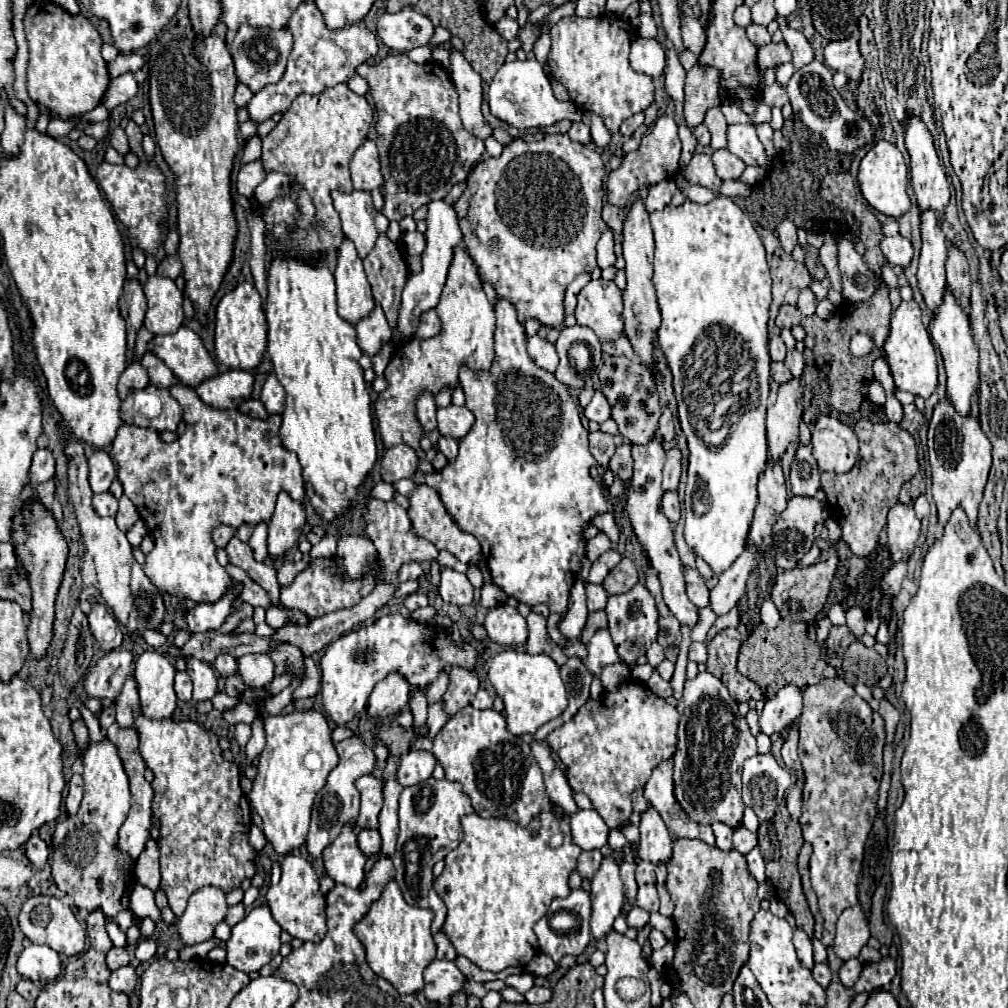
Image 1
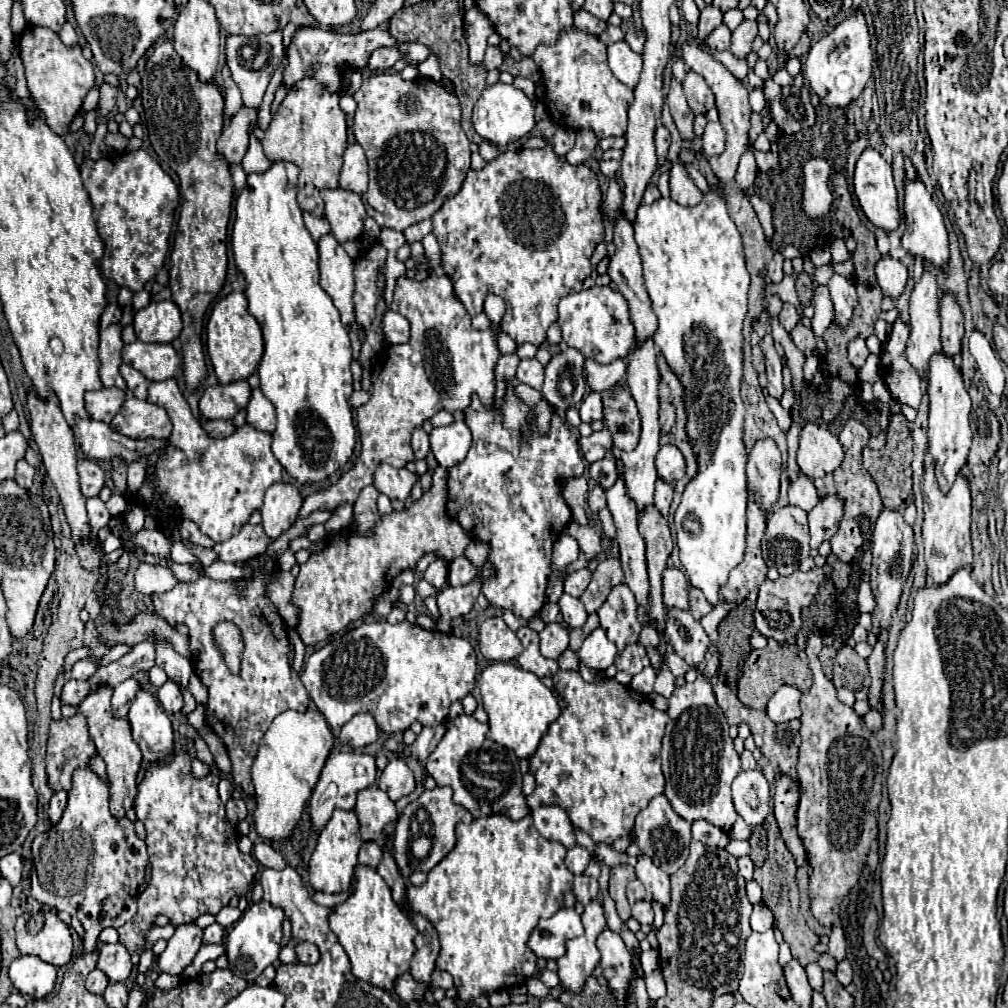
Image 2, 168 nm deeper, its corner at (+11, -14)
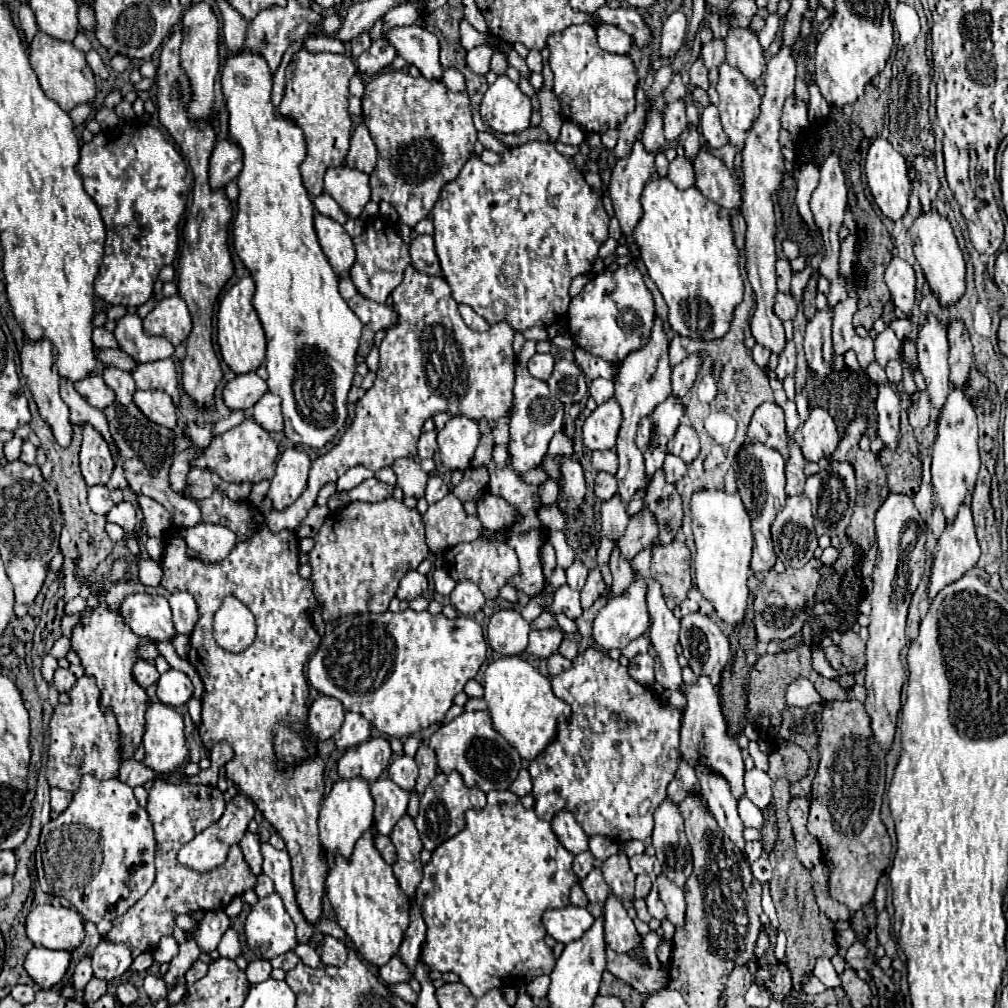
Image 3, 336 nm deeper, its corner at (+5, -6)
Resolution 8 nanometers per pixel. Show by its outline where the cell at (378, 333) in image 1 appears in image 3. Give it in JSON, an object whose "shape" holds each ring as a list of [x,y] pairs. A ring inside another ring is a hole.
{"shape":[[[379,216],[369,224],[365,224],[363,234],[353,238],[353,246],[355,246],[355,264],[351,266],[349,274],[355,288],[369,300],[385,302],[389,294],[401,284],[403,272],[411,264],[407,244],[395,232],[395,224]]]}

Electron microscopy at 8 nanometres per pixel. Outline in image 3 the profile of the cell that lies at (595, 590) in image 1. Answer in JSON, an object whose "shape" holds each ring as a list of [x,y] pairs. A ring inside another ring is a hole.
{"shape":[[[567,584],[559,586],[553,594],[551,602],[553,614],[565,614],[567,618],[579,618],[581,616],[581,604],[579,604],[579,590],[571,590]]]}

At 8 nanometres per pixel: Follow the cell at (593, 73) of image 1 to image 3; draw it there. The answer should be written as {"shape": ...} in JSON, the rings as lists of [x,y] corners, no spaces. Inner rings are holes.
{"shape":[[[583,22],[553,34],[547,40],[547,48],[551,52],[549,66],[555,74],[553,90],[565,120],[575,122],[583,132],[603,134],[609,128],[617,128],[625,116],[635,110],[637,68],[629,56],[601,50],[593,24]]]}

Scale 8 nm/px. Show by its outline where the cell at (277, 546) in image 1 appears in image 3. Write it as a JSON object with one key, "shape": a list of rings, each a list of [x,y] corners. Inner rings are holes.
{"shape":[[[297,446],[281,450],[275,466],[275,476],[267,494],[273,500],[275,510],[287,508],[303,494],[303,490],[307,488],[309,468],[311,460],[307,452],[299,450]]]}

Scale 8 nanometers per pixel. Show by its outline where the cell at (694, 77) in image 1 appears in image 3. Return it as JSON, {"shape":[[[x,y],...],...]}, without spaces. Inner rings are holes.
{"shape":[[[697,58],[697,60],[693,62],[691,70],[689,70],[691,84],[693,84],[693,86],[699,86],[699,88],[703,88],[703,90],[707,90],[707,88],[709,88],[709,78],[707,78],[707,74],[709,74],[709,72],[707,72],[703,60]]]}

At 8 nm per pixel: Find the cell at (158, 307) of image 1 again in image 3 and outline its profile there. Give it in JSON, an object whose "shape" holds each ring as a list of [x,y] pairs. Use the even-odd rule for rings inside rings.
{"shape":[[[181,296],[163,298],[143,320],[143,328],[151,336],[163,336],[173,346],[185,344],[191,332],[191,314]]]}

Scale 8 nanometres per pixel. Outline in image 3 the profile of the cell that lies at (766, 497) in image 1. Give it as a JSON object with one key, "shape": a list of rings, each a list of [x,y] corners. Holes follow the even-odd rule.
{"shape":[[[763,402],[757,406],[749,430],[747,430],[747,442],[759,440],[765,446],[771,446],[779,450],[787,458],[787,434],[785,434],[785,420],[783,420],[783,408],[775,402]]]}

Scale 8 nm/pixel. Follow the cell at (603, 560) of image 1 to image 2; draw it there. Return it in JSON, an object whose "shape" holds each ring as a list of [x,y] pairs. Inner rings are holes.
{"shape":[[[587,568],[577,570],[577,572],[569,574],[569,578],[565,580],[565,592],[579,598],[585,592],[585,588],[589,586],[589,582],[591,582],[591,572]]]}

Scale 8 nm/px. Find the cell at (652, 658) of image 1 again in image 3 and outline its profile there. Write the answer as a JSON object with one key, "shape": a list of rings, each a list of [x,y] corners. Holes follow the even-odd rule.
{"shape":[[[643,634],[643,636],[639,636],[637,640],[633,640],[627,648],[623,648],[621,652],[623,652],[623,656],[633,658],[635,654],[639,654],[639,652],[647,652],[647,650],[649,650],[649,638],[647,638],[647,634]]]}

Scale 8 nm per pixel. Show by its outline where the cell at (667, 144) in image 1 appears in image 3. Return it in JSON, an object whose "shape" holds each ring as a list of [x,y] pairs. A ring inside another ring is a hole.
{"shape":[[[675,100],[667,104],[663,112],[663,130],[667,142],[673,142],[679,138],[679,134],[687,128],[687,118],[685,118],[685,100]]]}

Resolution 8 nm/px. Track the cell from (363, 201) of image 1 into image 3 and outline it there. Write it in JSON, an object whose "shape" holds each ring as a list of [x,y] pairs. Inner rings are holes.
{"shape":[[[349,166],[327,168],[325,192],[347,212],[347,216],[357,218],[369,202],[369,174]]]}

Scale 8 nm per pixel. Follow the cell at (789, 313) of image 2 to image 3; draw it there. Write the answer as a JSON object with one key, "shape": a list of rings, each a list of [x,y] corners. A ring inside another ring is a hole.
{"shape":[[[777,294],[775,296],[775,306],[773,306],[773,312],[785,322],[785,320],[793,320],[795,314],[797,314],[797,304],[793,300],[791,294]]]}

